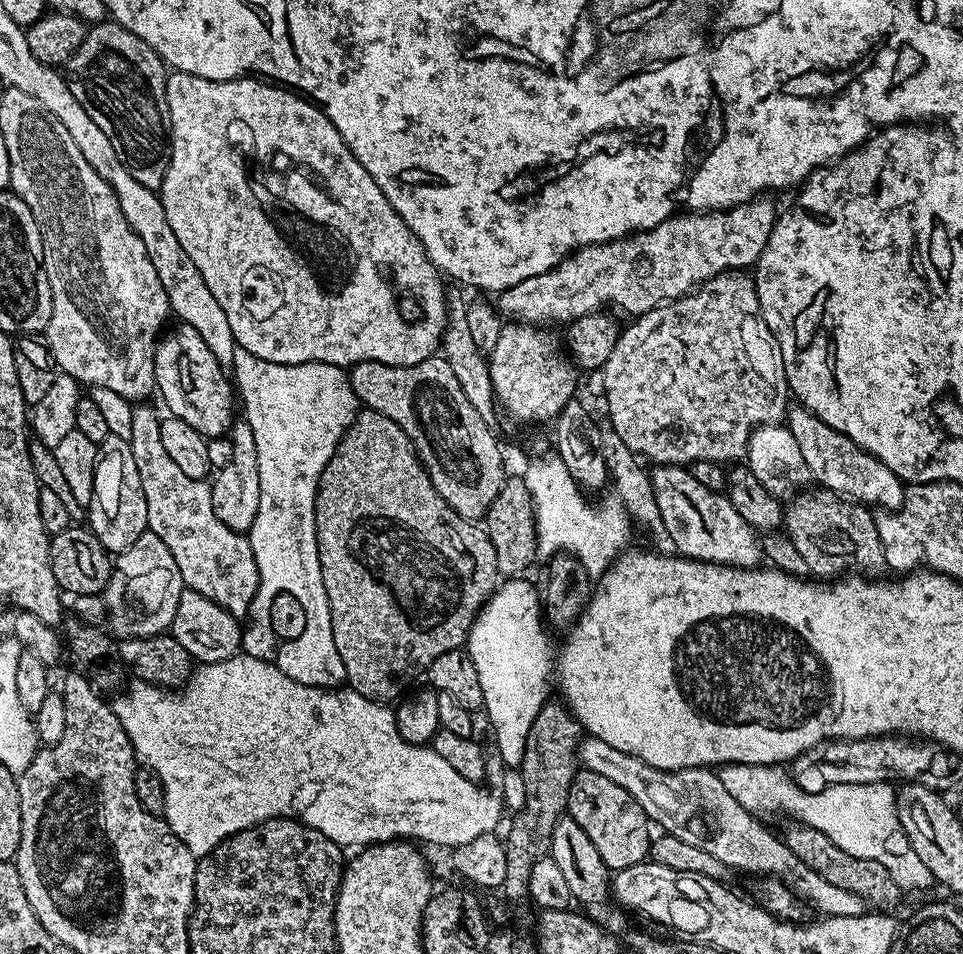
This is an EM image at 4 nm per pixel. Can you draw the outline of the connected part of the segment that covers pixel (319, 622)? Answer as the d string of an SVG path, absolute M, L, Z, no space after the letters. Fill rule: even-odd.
M239 346L234 350L230 372L239 399L240 396L244 399L243 419L254 430L260 506L264 509L256 515L252 527L246 533L259 574L258 590L251 602L254 606L254 620L258 604L264 604L264 596L270 596L274 588L284 592L284 586L288 586L288 592L296 595L306 613L306 625L299 638L279 643L274 663L287 677L302 682L303 685L329 690L341 687L345 683L345 666L334 645L329 598L326 596L325 582L322 581L321 563L318 562L316 514L312 509L316 506L316 491L322 470L344 437L344 429L356 421L356 391L352 388L349 373L339 364L275 364L266 362Z

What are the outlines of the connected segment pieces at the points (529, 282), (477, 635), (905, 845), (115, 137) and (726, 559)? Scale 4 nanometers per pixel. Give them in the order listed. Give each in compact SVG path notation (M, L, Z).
M768 198L747 200L745 204L723 210L684 210L669 220L663 220L657 228L634 232L631 236L625 236L623 240L611 240L605 244L588 244L584 248L577 248L550 270L534 274L534 278L526 278L518 282L518 286L499 293L499 315L512 322L523 322L533 326L552 326L548 325L552 323L567 326L582 319L586 314L612 308L617 308L620 312L629 312L629 317L635 318L660 304L688 295L692 289L700 287L718 274L751 269L762 254L778 215L778 208L764 199Z
M524 578L505 579L489 596L468 631L466 651L478 670L484 699L482 708L488 711L501 765L507 768L519 769L526 734L534 718L538 718L538 710L550 700L548 679L552 676L552 644L547 631L541 593L537 589L535 592Z
M741 764L739 766L726 766L719 771L719 778L722 782L722 786L726 786L726 791L730 794L730 798L734 798L734 802L738 802L738 806L742 806L753 814L764 814L760 812L781 812L784 816L793 816L793 821L810 826L814 830L822 830L822 834L826 834L826 838L830 838L836 845L842 850L846 850L846 854L854 854L854 858L870 858L874 862L884 862L886 870L890 870L890 874L894 876L896 885L901 890L907 889L907 884L917 884L920 888L933 887L934 881L930 870L926 870L925 864L922 862L922 858L918 858L918 854L914 854L914 846L910 846L910 842L906 838L906 834L902 830L902 822L898 818L898 810L896 809L896 794L897 789L891 788L888 782L874 783L874 784L860 784L860 785L834 785L822 790L820 793L807 793L806 790L799 787L796 781L787 772L784 773L783 767L774 764Z
M96 22L89 27L86 38L66 65L66 79L74 98L82 102L82 110L94 118L94 122L110 138L114 154L130 170L130 174L142 186L158 190L166 178L168 163L172 157L172 137L170 135L170 110L166 102L166 65L156 51L138 34L123 28L115 22Z
M657 464L651 469L654 486L654 502L658 502L658 514L662 514L662 526L666 526L666 534L672 539L671 547L681 556L689 560L702 560L706 564L728 564L732 568L753 569L761 563L761 545L757 533L734 510L724 492L715 492L702 486L687 467L679 464Z

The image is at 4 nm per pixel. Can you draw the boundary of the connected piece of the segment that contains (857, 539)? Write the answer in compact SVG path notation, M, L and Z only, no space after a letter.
M819 486L813 489L813 492L801 491L787 501L782 525L811 575L816 578L840 578L857 572L867 573L872 578L879 577L886 565L875 515L865 505L845 499L830 489Z

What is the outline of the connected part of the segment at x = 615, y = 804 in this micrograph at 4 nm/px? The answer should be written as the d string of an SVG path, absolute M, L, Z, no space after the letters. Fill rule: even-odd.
M587 770L577 771L568 791L566 812L578 826L582 826L582 830L586 830L586 838L598 846L598 854L602 854L602 862L609 870L645 863L650 852L648 815L630 794L626 794L626 790L622 790L622 786L610 782L610 778L602 778L602 774Z

